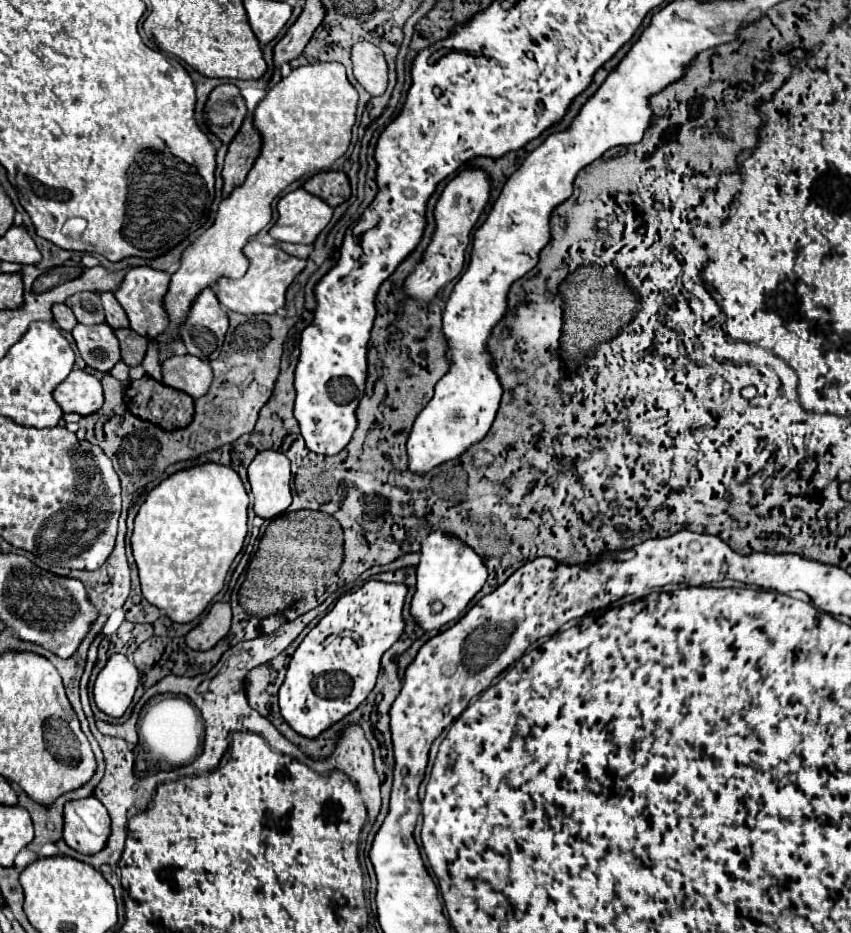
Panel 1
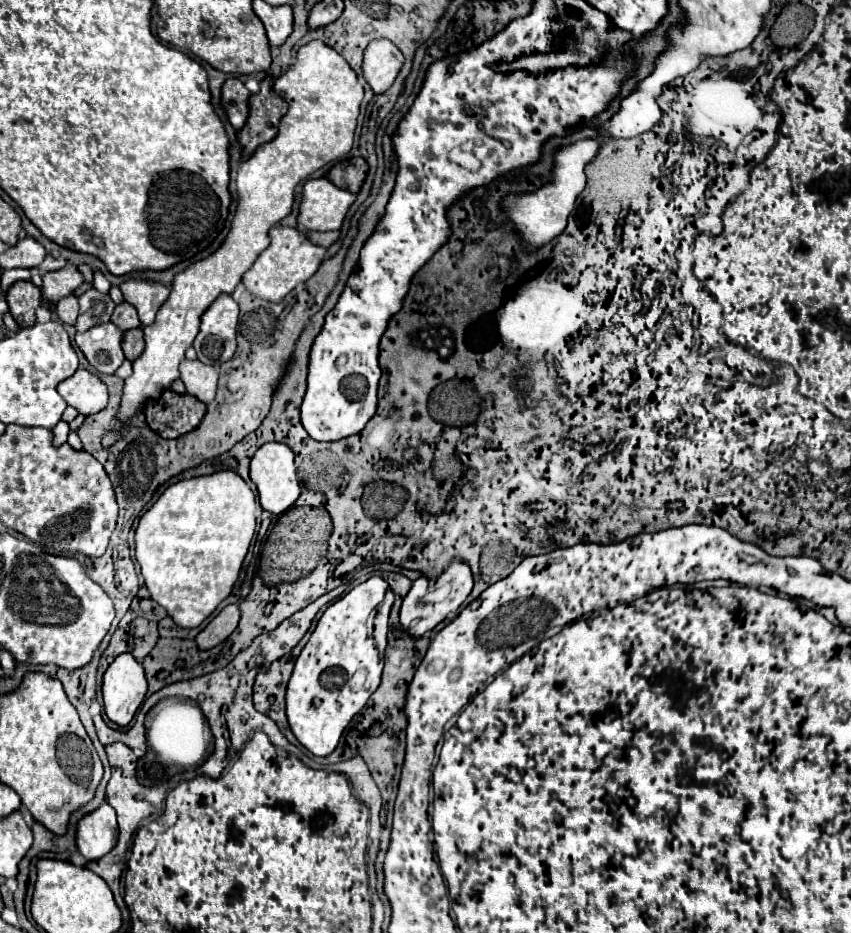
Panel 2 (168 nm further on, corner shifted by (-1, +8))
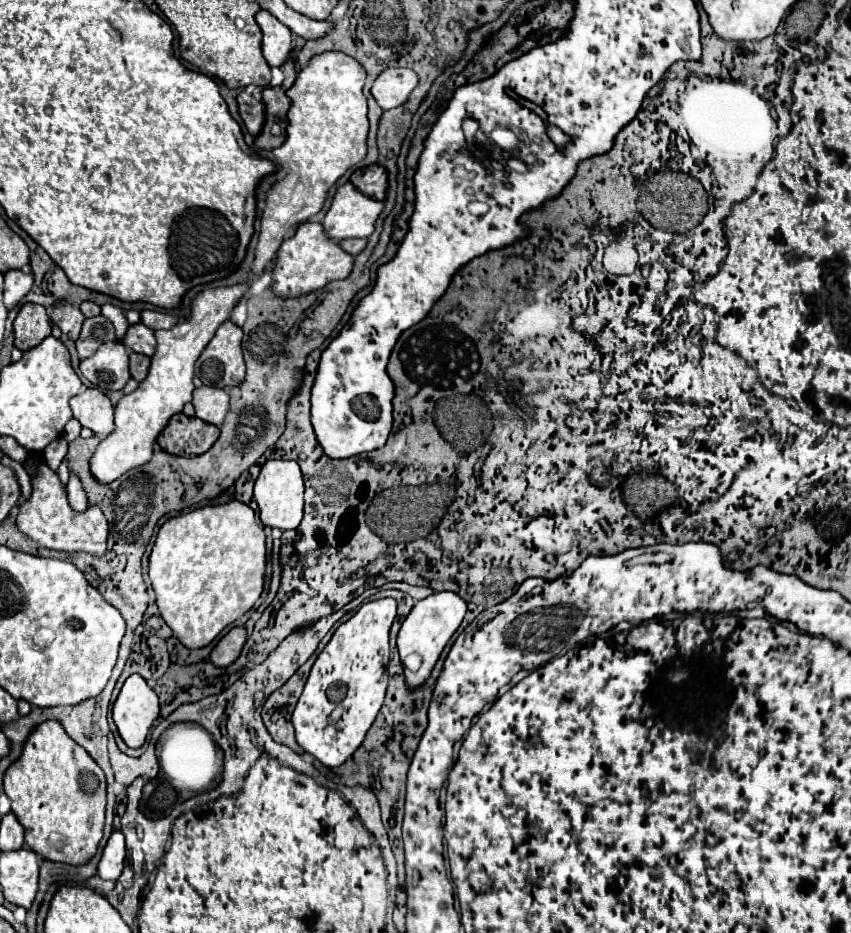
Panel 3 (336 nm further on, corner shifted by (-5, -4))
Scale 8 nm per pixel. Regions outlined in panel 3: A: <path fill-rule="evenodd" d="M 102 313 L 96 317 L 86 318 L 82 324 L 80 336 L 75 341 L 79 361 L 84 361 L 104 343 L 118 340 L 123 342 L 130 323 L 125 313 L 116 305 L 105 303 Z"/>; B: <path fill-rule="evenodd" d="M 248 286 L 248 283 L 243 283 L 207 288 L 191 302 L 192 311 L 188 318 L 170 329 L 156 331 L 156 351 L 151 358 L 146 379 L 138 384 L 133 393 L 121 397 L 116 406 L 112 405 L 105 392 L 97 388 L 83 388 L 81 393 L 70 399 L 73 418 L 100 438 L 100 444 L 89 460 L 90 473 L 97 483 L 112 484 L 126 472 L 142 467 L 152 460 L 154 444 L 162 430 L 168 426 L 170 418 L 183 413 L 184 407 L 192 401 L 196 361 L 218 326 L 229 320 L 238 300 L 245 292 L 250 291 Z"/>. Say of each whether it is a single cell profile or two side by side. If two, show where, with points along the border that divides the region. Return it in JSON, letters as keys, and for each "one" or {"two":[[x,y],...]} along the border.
{"A":{"two":[[100,314],[111,323],[116,339]]},"B":{"two":[[115,406],[115,426],[100,439]]}}

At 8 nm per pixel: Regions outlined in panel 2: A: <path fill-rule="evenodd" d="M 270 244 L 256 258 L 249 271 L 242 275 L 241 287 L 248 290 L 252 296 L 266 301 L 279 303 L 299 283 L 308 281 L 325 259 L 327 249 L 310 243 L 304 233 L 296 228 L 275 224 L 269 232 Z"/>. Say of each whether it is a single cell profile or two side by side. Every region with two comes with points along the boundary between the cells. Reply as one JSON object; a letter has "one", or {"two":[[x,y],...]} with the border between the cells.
{"A":"one"}

